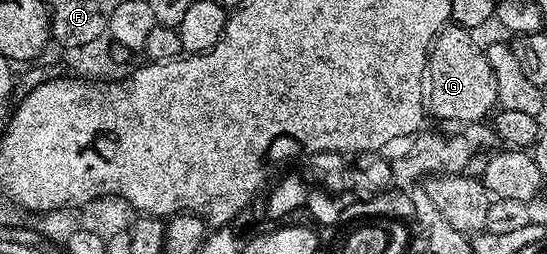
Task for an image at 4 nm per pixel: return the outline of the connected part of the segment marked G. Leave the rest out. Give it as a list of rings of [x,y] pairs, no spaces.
[[[450,23],[430,45],[425,67],[425,111],[430,118],[481,123],[494,112],[497,105],[495,74],[491,71],[491,63],[487,63],[484,48],[480,44],[477,46],[473,37],[476,36],[470,30]]]

